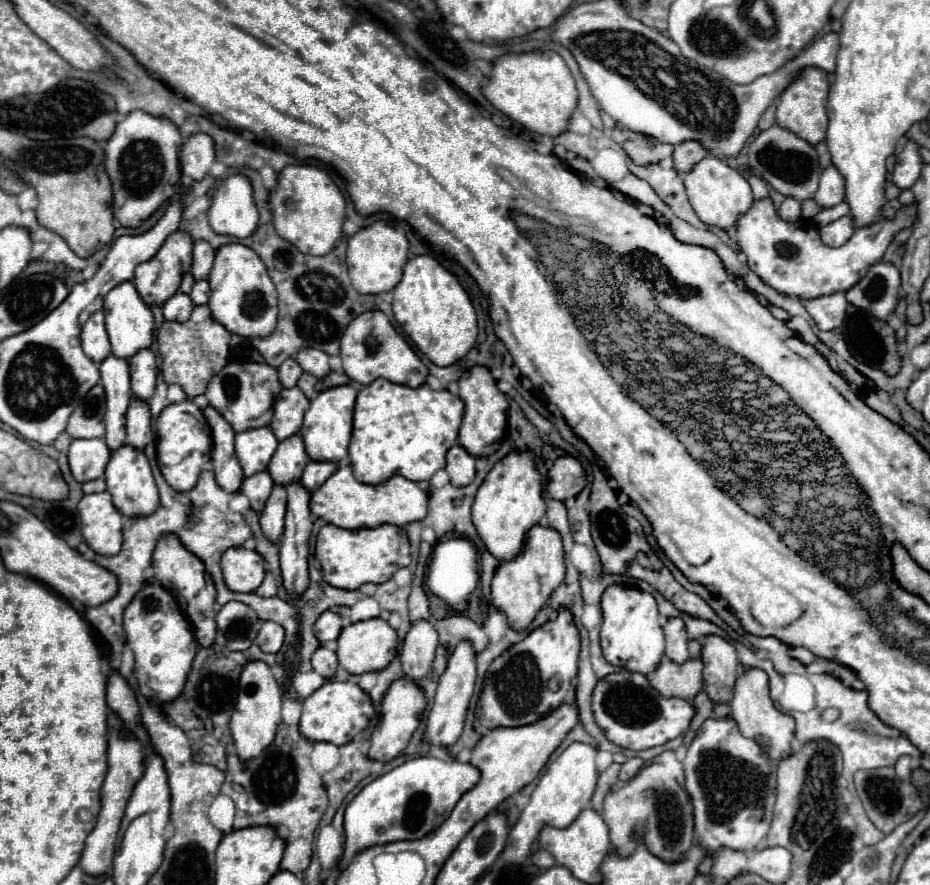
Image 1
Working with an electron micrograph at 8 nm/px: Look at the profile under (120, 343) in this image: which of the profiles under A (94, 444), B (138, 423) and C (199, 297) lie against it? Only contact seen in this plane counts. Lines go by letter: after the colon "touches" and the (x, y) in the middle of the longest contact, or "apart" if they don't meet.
A: apart
B: apart
C: apart

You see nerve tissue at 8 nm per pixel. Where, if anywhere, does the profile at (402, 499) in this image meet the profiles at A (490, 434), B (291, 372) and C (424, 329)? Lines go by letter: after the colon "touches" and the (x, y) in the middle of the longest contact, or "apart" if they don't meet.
A: apart
B: apart
C: apart

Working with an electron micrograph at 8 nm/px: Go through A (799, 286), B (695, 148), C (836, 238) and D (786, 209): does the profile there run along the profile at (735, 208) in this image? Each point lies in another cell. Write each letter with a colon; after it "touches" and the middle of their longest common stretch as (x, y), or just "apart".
A: touches (740, 214)
B: touches (696, 162)
C: apart
D: apart

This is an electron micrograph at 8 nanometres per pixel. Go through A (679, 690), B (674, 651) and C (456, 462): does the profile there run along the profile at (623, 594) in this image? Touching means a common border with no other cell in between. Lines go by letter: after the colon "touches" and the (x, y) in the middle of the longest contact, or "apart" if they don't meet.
A: touches (654, 668)
B: touches (664, 639)
C: apart

